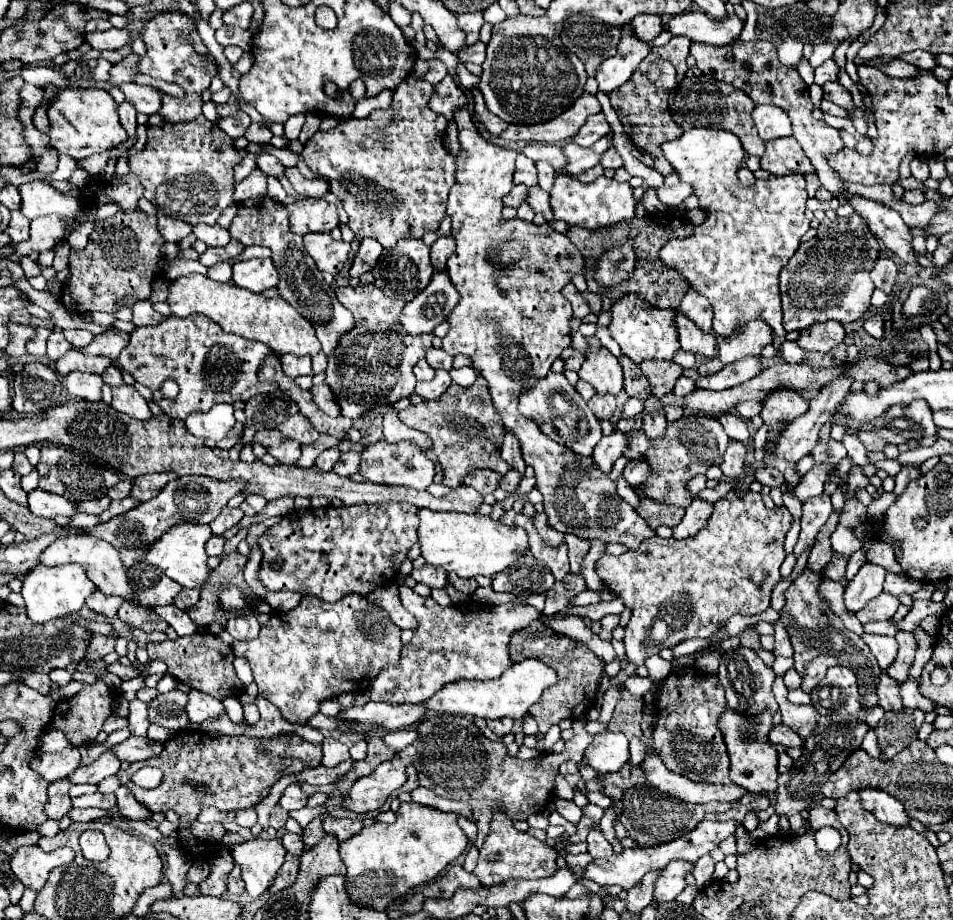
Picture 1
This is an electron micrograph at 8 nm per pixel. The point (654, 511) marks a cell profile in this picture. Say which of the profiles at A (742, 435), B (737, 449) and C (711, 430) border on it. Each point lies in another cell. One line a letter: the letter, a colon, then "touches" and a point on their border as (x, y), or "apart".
A: apart
B: apart
C: touches (661, 500)

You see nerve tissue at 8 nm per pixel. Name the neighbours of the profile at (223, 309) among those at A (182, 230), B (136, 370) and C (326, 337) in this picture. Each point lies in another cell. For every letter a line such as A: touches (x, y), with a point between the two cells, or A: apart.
A: apart
B: touches (224, 330)
C: touches (306, 320)

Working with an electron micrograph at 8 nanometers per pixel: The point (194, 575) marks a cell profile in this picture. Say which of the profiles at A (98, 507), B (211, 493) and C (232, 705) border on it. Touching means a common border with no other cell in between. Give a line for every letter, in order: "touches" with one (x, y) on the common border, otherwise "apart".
A: apart
B: touches (167, 530)
C: apart

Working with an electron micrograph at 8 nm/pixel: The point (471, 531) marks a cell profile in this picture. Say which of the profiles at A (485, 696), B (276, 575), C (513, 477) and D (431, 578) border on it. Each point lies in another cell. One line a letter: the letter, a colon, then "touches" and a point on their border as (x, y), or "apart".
A: apart
B: touches (418, 524)
C: apart
D: touches (437, 567)

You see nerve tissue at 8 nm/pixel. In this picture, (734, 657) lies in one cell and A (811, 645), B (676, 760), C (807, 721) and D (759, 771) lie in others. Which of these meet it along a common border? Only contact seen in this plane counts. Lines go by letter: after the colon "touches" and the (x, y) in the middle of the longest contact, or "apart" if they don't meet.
A: apart
B: touches (723, 689)
C: touches (773, 693)
D: touches (750, 715)

